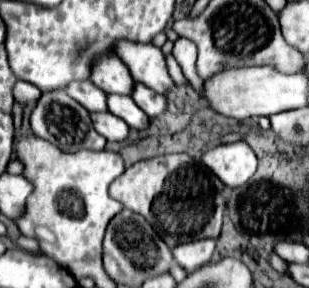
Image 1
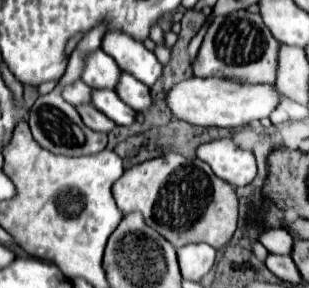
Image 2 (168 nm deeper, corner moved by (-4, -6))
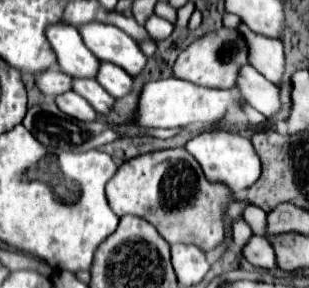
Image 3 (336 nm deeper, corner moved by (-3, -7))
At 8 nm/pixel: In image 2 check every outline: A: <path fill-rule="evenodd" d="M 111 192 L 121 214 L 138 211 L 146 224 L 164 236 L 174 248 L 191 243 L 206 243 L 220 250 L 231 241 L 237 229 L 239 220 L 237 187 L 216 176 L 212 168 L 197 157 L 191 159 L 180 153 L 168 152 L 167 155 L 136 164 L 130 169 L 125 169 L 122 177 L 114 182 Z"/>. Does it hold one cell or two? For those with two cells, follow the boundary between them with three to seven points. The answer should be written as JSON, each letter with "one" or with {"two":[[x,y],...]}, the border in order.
{"A":"one"}

